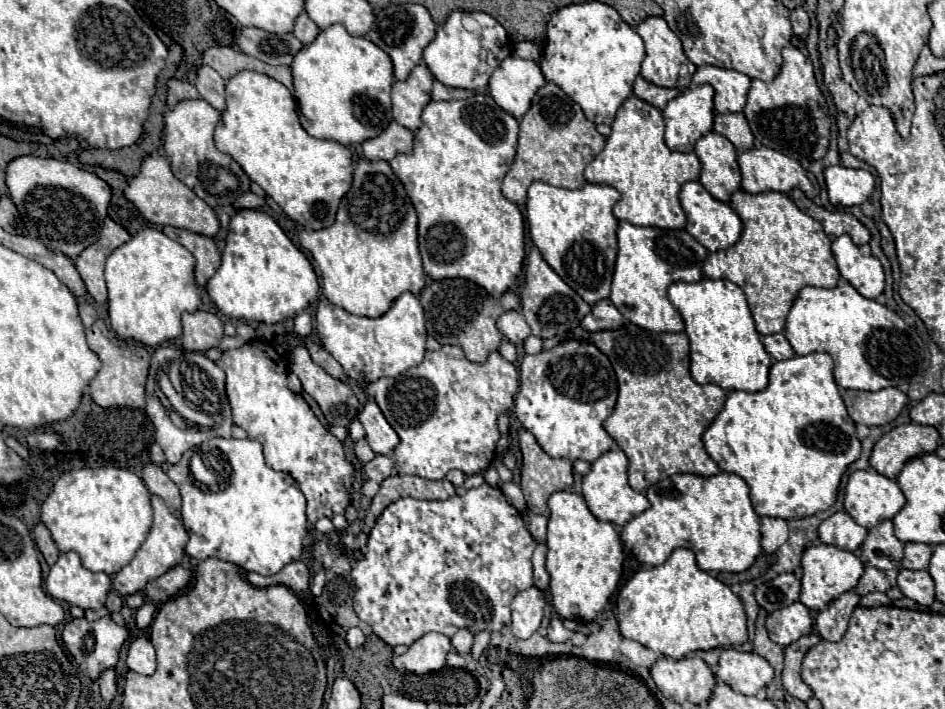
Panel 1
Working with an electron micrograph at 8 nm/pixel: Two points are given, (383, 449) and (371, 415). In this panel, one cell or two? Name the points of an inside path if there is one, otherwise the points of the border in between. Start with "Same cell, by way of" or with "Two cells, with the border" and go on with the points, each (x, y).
Same cell, by way of (380, 444)

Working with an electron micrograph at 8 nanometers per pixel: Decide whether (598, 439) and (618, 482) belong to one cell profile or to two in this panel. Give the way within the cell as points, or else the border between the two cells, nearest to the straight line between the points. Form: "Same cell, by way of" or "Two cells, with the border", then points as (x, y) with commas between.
Two cells, with the border (591, 464), (594, 461), (596, 461), (596, 459), (598, 459), (600, 455), (603, 455), (604, 453), (610, 451), (610, 449), (615, 448), (616, 445)

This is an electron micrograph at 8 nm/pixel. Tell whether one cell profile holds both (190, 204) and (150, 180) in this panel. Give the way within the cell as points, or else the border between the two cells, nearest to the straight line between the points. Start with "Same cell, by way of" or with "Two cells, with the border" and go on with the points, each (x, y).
Same cell, by way of (171, 192)

